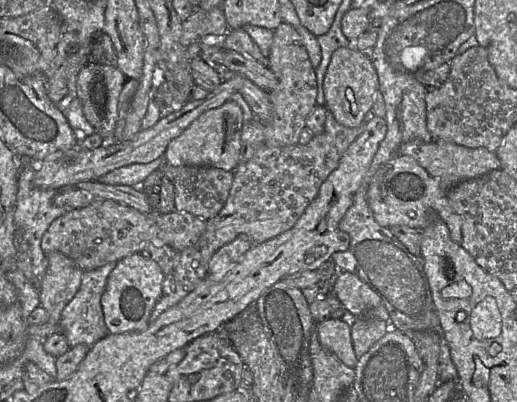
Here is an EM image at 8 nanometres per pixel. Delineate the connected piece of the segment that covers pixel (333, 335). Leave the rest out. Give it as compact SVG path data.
M328 318L316 324L316 334L320 344L332 352L348 367L355 367L355 355L351 340L351 327L341 319Z

